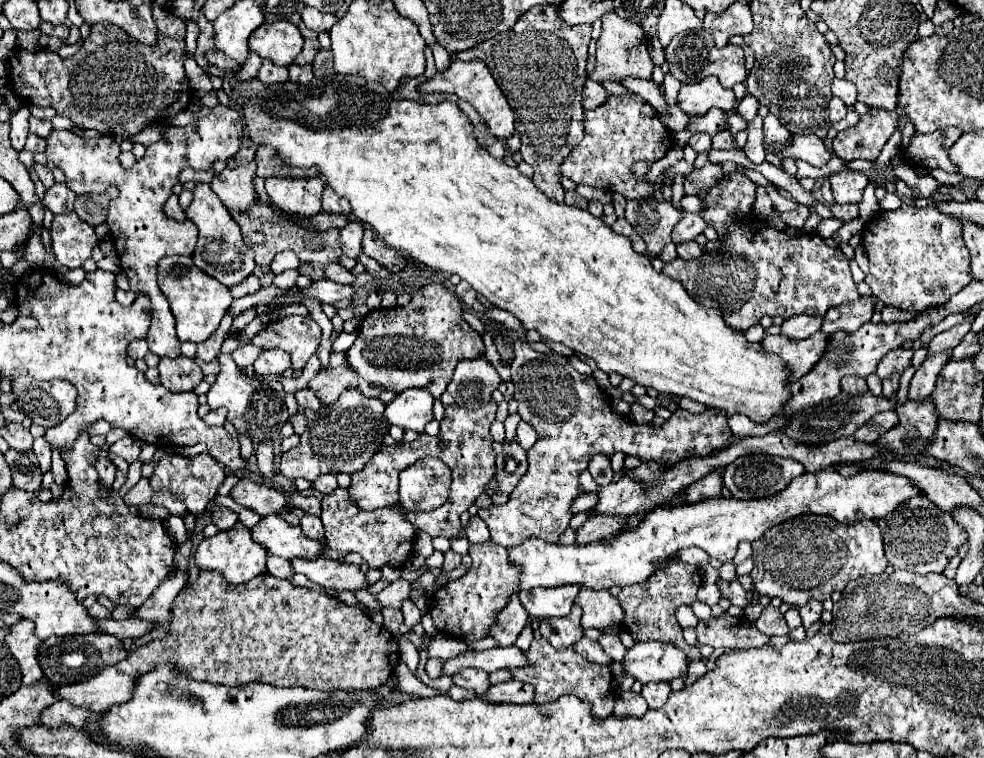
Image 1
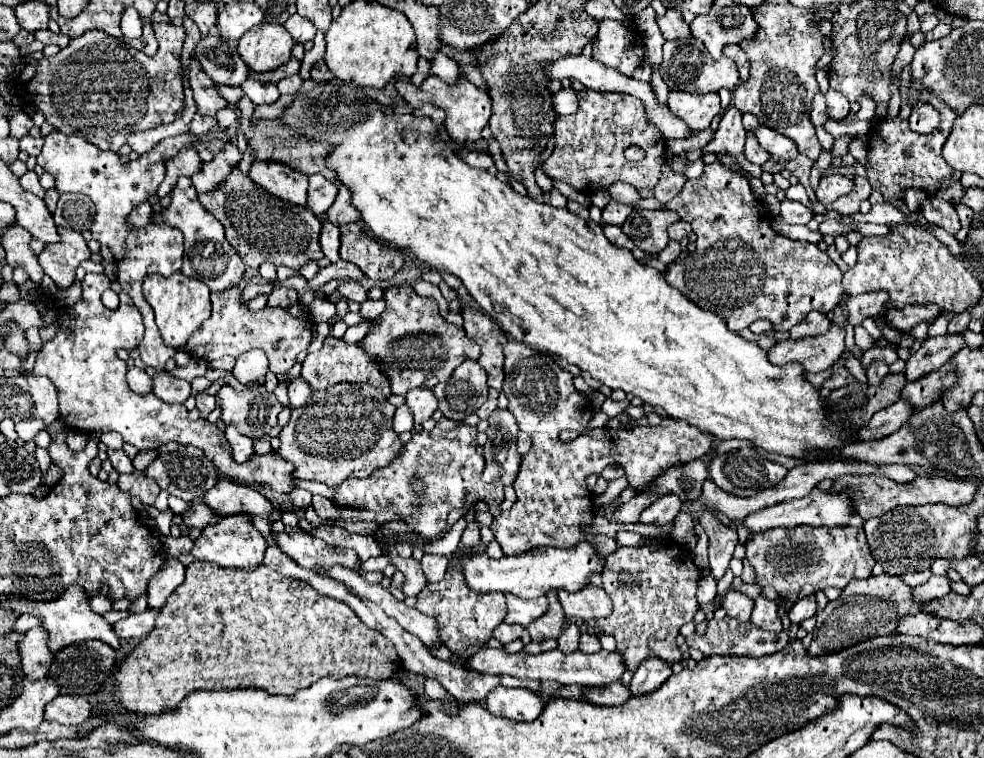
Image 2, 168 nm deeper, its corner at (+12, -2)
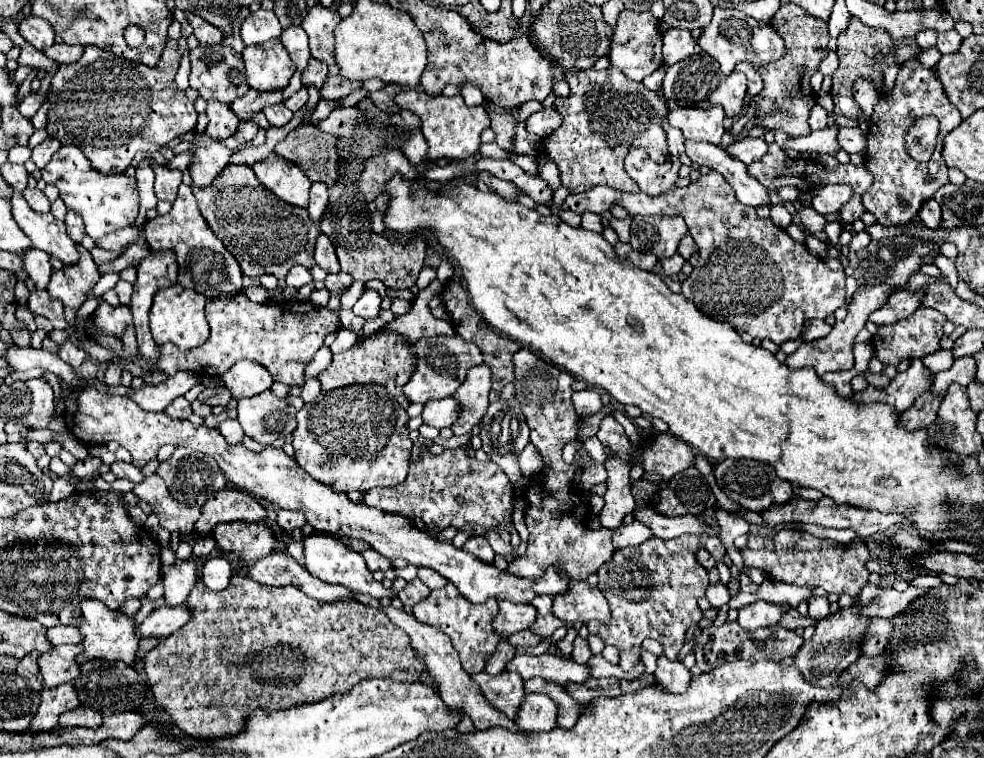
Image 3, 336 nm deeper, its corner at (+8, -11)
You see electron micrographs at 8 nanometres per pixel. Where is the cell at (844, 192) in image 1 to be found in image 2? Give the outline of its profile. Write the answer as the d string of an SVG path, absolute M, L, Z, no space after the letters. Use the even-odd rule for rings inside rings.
M824 174L820 178L820 184L818 184L818 190L816 190L816 198L828 206L832 204L834 200L838 200L840 196L848 194L850 190L854 188L854 182L842 174Z

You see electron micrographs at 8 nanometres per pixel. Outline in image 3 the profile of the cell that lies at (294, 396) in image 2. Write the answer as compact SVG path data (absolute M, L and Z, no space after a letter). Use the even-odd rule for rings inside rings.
M308 379L302 387L302 399L304 403L310 403L316 399L316 395L320 393L320 381L318 379Z

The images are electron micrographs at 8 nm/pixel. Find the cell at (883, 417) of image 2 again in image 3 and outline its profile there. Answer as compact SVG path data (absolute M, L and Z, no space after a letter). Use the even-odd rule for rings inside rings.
M934 393L920 395L914 401L914 405L902 413L902 417L900 417L902 427L906 427L910 431L910 429L918 429L918 427L928 427L930 423L934 423L942 399L944 399L942 395L934 395Z

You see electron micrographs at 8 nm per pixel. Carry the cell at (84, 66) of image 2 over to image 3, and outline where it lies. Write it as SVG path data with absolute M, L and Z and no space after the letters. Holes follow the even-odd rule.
M168 41L162 57L156 67L142 67L138 63L130 63L128 59L118 59L118 55L110 55L110 51L98 51L98 47L86 47L82 59L78 63L70 63L60 67L52 77L50 85L50 111L46 131L50 137L60 139L64 145L72 143L82 149L88 157L94 171L104 175L124 173L138 151L156 153L172 139L178 139L196 127L196 109L194 103L184 95L184 91L176 89L174 75L180 65L178 43Z

